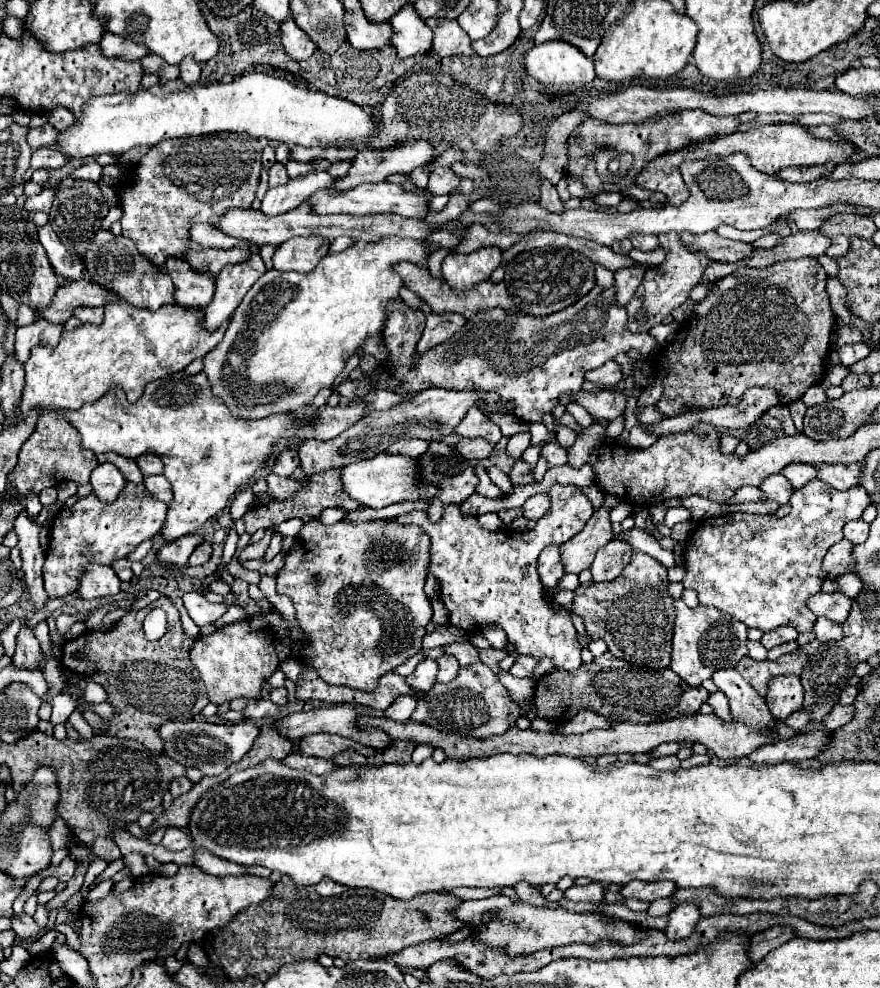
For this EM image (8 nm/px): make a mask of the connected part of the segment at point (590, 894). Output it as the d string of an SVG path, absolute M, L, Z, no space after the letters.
M590 882L586 886L572 886L566 890L566 898L574 900L574 902L604 902L604 886L602 884L596 884L596 882Z

